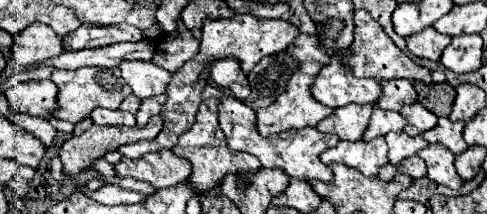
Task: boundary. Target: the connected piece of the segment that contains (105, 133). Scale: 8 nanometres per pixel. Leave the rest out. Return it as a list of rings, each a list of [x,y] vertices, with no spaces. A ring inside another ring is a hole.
[[[156,115],[148,121],[144,129],[138,127],[96,127],[92,125],[84,135],[80,137],[70,137],[62,147],[60,147],[60,159],[64,165],[66,175],[78,175],[90,165],[104,157],[108,151],[118,149],[124,143],[136,143],[140,139],[152,141],[158,133],[162,131],[162,117]]]

